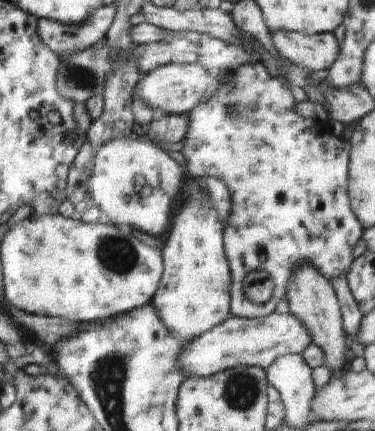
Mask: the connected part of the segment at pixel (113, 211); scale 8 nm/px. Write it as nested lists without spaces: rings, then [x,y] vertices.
[[[139,133],[117,135],[108,139],[94,157],[88,181],[90,196],[107,215],[109,223],[127,224],[157,238],[171,225],[173,201],[179,199],[183,185],[182,167],[170,156]]]

